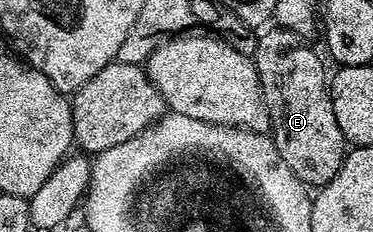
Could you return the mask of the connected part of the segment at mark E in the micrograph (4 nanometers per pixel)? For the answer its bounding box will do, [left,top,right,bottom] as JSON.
[254,26,346,186]

